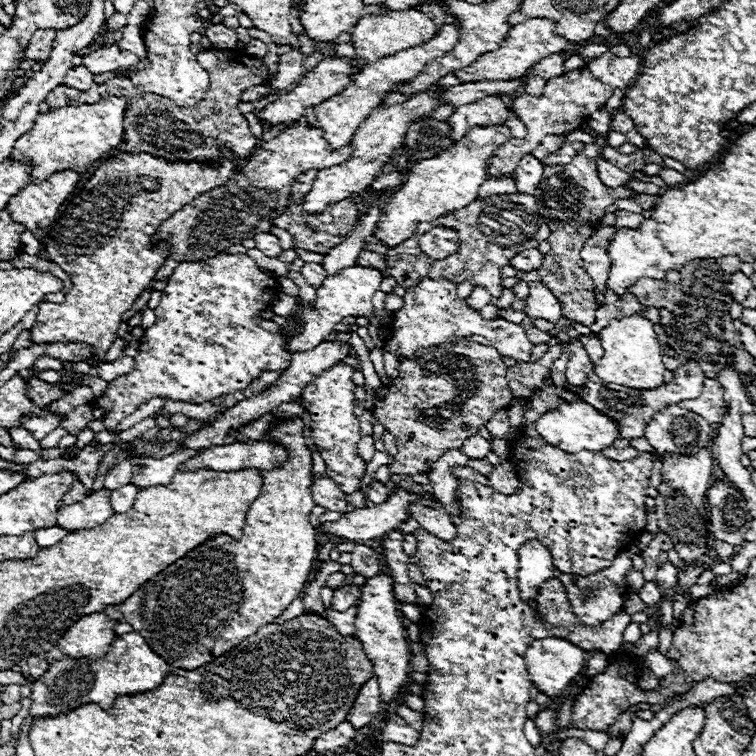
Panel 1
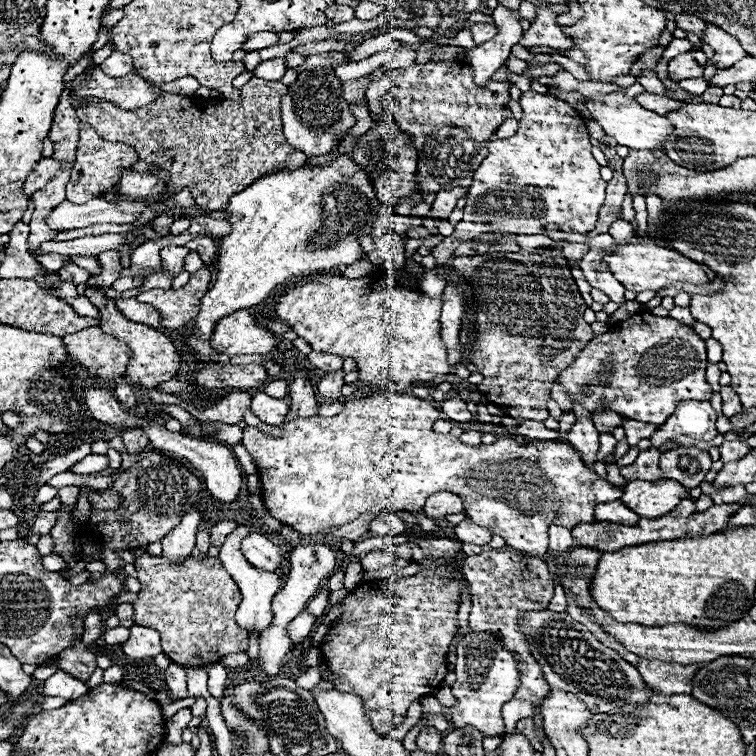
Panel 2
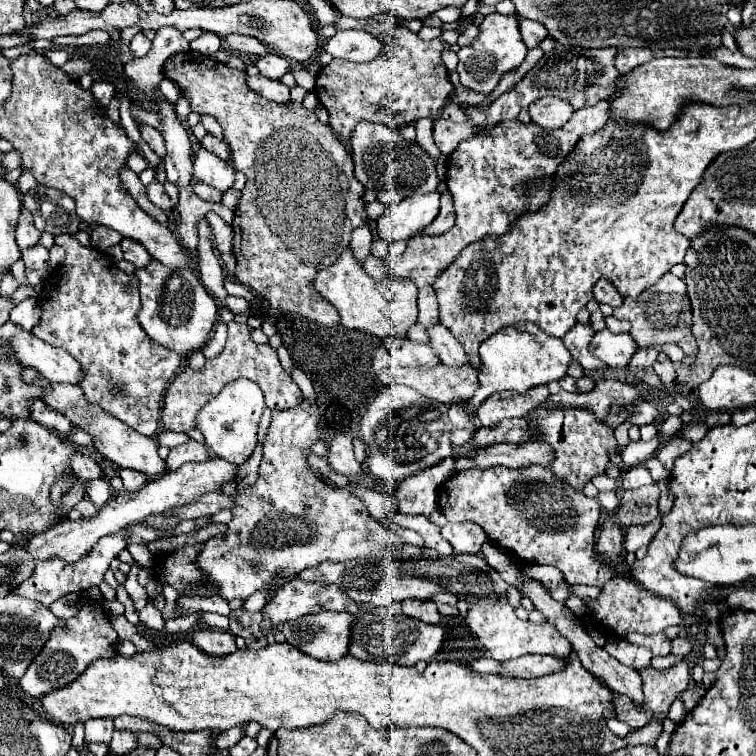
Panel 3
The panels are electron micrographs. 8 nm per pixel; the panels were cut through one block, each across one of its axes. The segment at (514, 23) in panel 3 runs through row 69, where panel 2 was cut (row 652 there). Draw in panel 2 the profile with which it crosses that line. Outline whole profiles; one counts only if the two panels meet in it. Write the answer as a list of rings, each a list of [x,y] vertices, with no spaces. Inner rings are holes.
[[[470,632],[458,644],[458,662],[456,662],[456,684],[452,686],[458,702],[450,708],[450,718],[454,728],[474,726],[484,736],[504,734],[502,720],[502,704],[514,698],[514,692],[520,684],[520,670],[516,654],[506,650],[494,634],[486,632]]]

